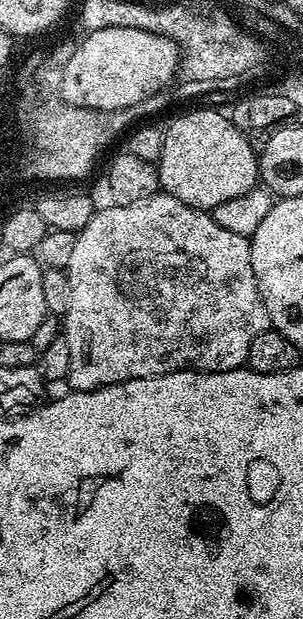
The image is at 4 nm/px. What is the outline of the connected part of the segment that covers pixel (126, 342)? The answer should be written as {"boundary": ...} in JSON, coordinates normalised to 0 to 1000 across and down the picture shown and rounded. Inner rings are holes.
{"boundary":[[[521,307],[498,320],[472,320],[459,326],[363,328],[356,334],[323,334],[310,341],[300,359],[254,376],[248,399],[234,402],[234,423],[221,435],[234,456],[234,501],[221,501],[208,512],[208,541],[234,565],[224,625],[244,633],[297,633],[356,620],[535,607],[554,601],[746,601],[799,593],[818,583],[828,553],[894,530],[881,494],[868,494],[868,481],[842,456],[842,436],[828,436],[825,383],[736,372],[686,341],[617,333],[541,307]]]}

